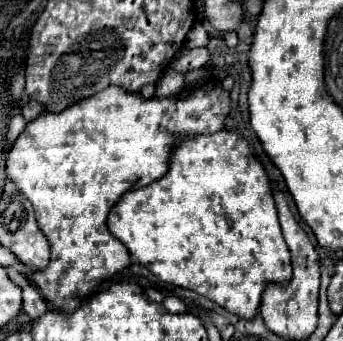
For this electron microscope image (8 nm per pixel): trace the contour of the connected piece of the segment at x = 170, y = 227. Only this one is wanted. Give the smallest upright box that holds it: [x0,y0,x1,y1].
[108,130,292,320]

